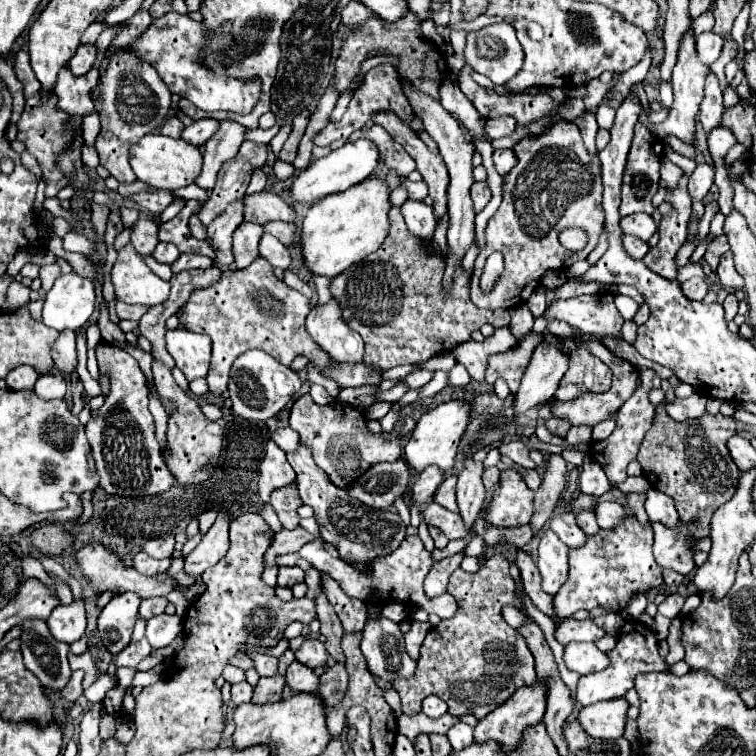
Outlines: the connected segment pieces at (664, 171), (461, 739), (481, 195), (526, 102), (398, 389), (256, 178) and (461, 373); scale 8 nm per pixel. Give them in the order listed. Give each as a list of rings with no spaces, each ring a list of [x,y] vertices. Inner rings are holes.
[[[663,159],[661,163],[661,181],[665,181],[667,187],[675,187],[675,183],[679,181],[679,177],[683,175],[683,169],[673,165],[669,159]]]
[[[459,721],[457,725],[453,725],[449,729],[447,737],[449,737],[453,749],[463,749],[465,745],[471,745],[473,743],[473,727],[469,727],[469,725],[465,725],[465,723]]]
[[[483,181],[483,183],[475,183],[475,185],[471,187],[471,199],[473,199],[475,213],[483,211],[483,207],[485,207],[485,205],[489,203],[489,199],[491,199],[491,191],[489,191],[489,187],[487,187],[485,181]]]
[[[467,65],[461,69],[459,77],[459,89],[465,93],[465,97],[475,105],[481,117],[499,117],[509,115],[517,121],[517,125],[529,125],[531,121],[555,111],[553,99],[547,95],[547,91],[539,93],[505,93],[499,95],[493,87],[481,87],[471,79],[471,73]]]
[[[397,383],[397,385],[395,385],[395,387],[391,387],[389,391],[375,395],[375,401],[389,401],[389,403],[395,403],[395,401],[399,401],[407,391],[409,391],[409,387],[407,387],[407,385]]]
[[[255,171],[253,177],[251,177],[251,183],[247,187],[247,195],[253,195],[253,193],[261,193],[265,189],[265,183],[267,183],[267,175],[263,171]]]
[[[455,363],[455,367],[449,371],[447,385],[449,385],[449,387],[465,387],[465,385],[469,385],[469,381],[471,381],[471,377],[469,377],[467,369],[465,369],[463,365]]]

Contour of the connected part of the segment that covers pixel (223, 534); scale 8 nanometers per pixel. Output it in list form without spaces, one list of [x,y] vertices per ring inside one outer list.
[[[225,509],[217,515],[217,521],[203,535],[201,543],[185,557],[185,569],[189,575],[201,577],[205,569],[213,567],[221,557],[225,557],[229,549],[229,523],[231,523],[231,513],[229,509]]]

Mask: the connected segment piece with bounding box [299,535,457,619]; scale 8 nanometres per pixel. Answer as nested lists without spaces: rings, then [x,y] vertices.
[[[413,535],[413,537],[405,537],[405,541],[399,545],[397,551],[393,551],[387,557],[377,557],[371,565],[369,571],[357,571],[355,567],[343,563],[337,557],[331,557],[324,548],[325,542],[320,537],[315,539],[313,543],[305,544],[305,547],[299,551],[299,555],[307,560],[315,569],[327,573],[329,577],[333,577],[339,587],[349,595],[349,597],[357,597],[361,601],[367,601],[373,593],[381,599],[381,603],[391,603],[391,601],[401,601],[407,609],[425,609],[427,613],[435,613],[441,619],[453,617],[453,613],[457,611],[457,603],[452,595],[444,593],[434,599],[425,597],[423,591],[423,581],[433,565],[431,553],[423,547],[423,541]]]

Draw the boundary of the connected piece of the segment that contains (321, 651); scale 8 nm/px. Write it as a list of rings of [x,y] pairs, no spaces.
[[[307,639],[303,645],[295,651],[295,659],[311,669],[321,667],[328,661],[328,652],[325,645],[319,639]]]

